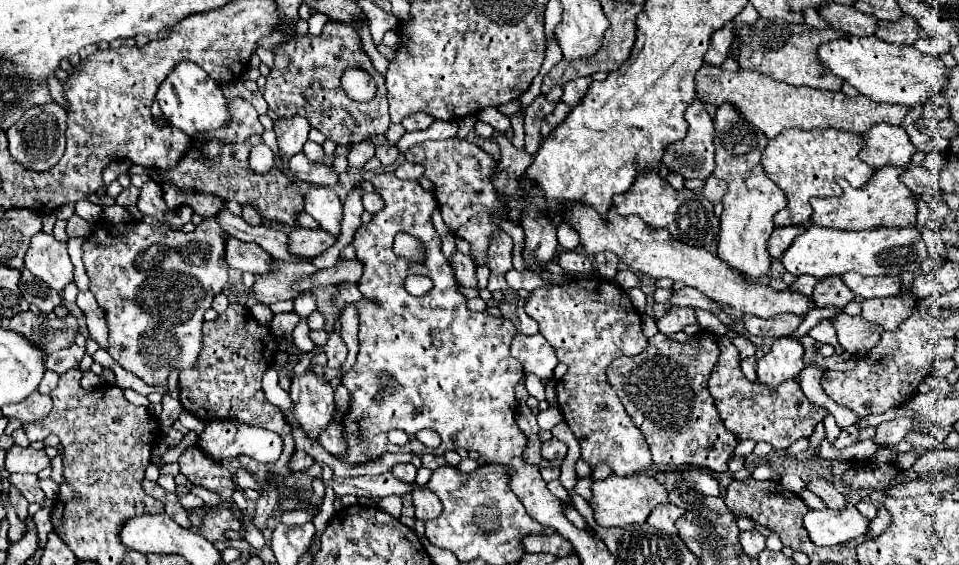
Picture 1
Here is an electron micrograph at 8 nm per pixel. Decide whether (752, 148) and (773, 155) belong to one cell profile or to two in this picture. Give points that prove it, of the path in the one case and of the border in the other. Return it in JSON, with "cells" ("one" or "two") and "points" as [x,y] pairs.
{"cells":"two","points":[[769,141],[763,151],[761,163],[766,174],[785,192],[785,197],[787,198],[787,207],[774,216],[775,227]]}

